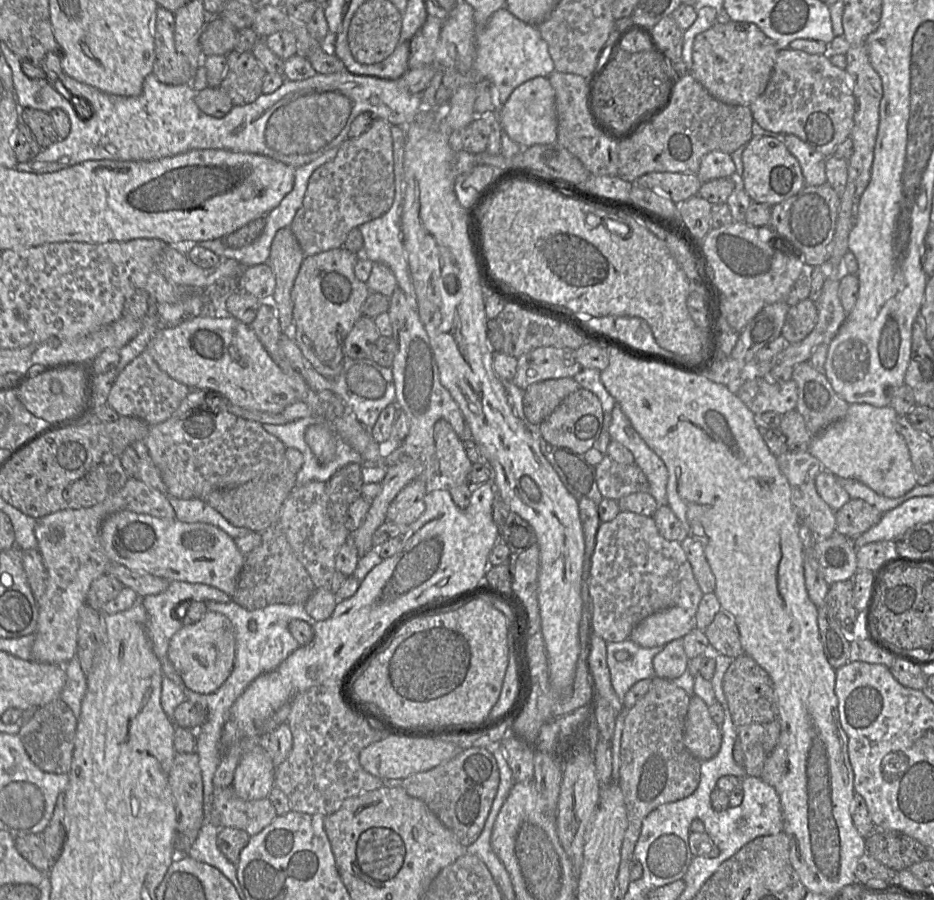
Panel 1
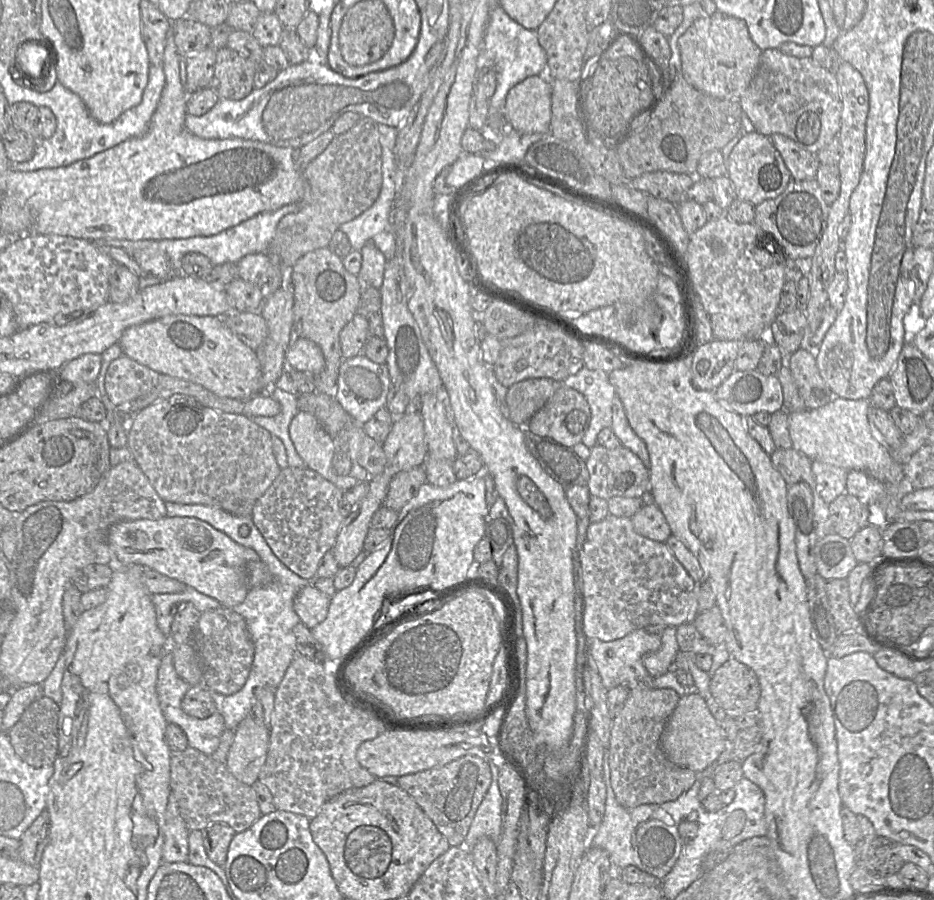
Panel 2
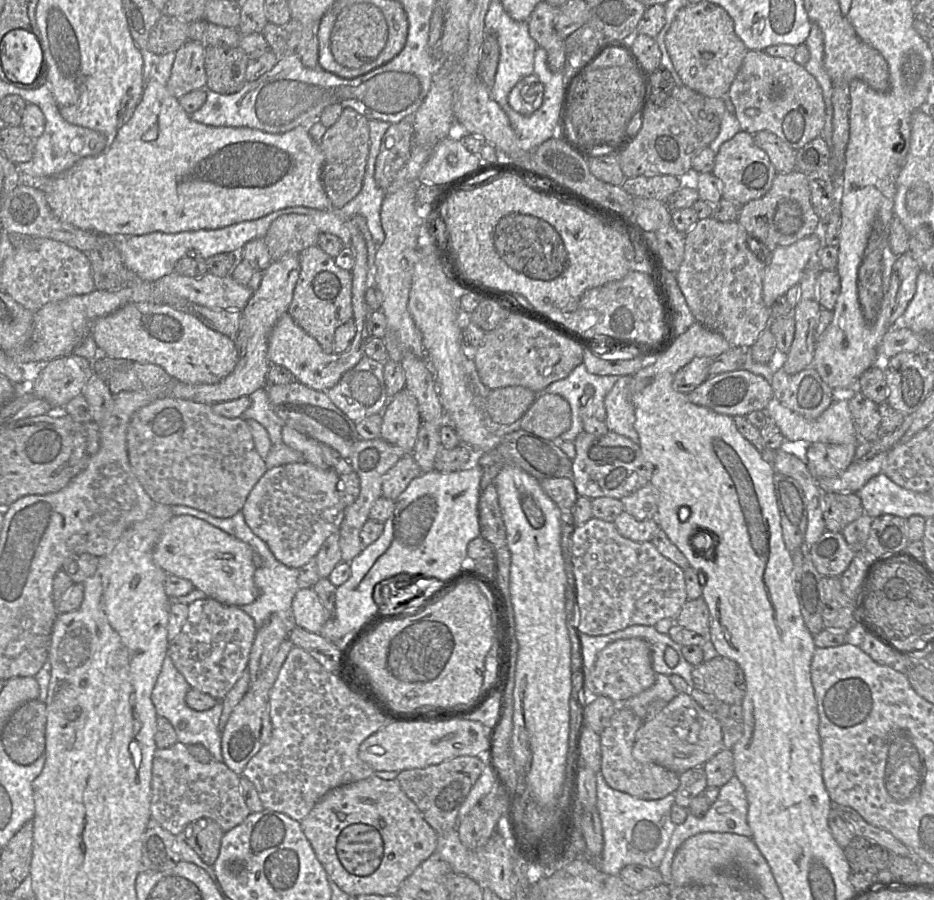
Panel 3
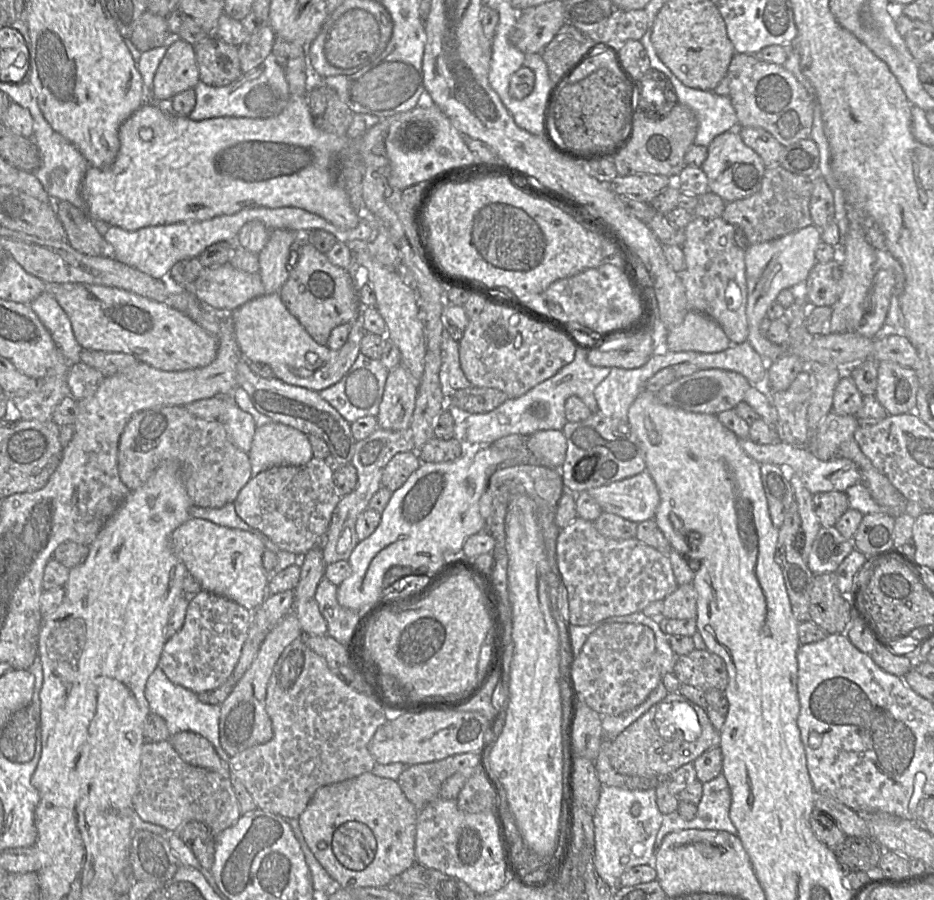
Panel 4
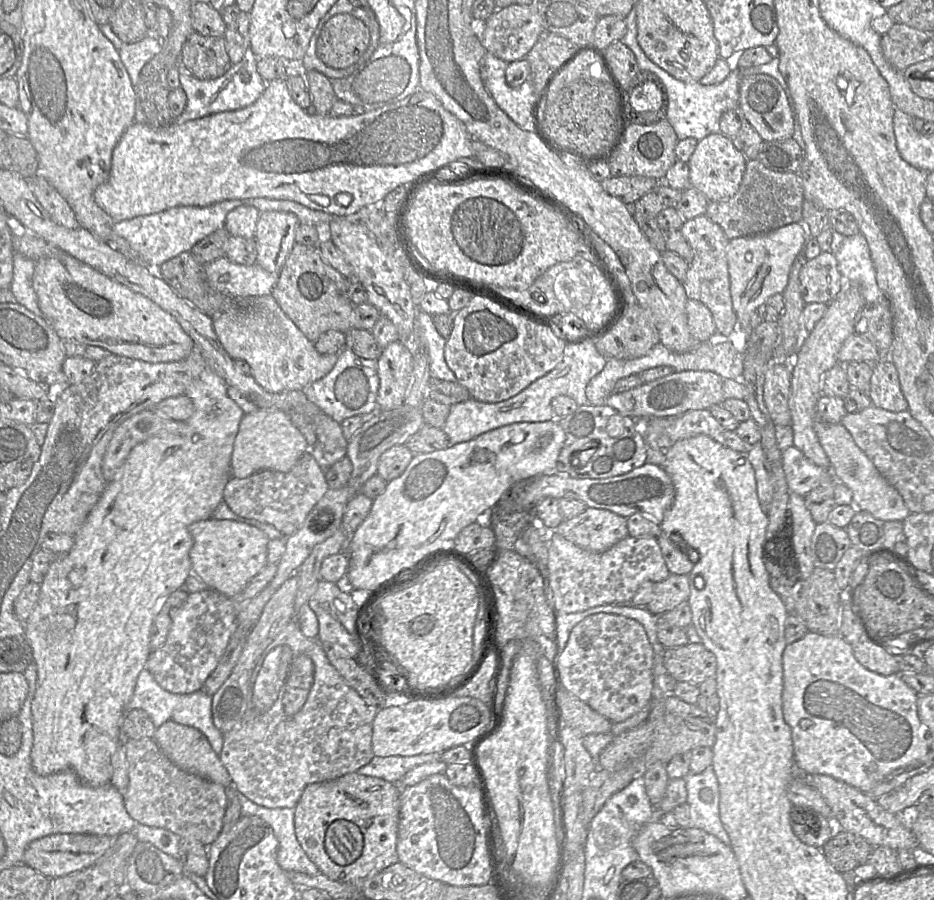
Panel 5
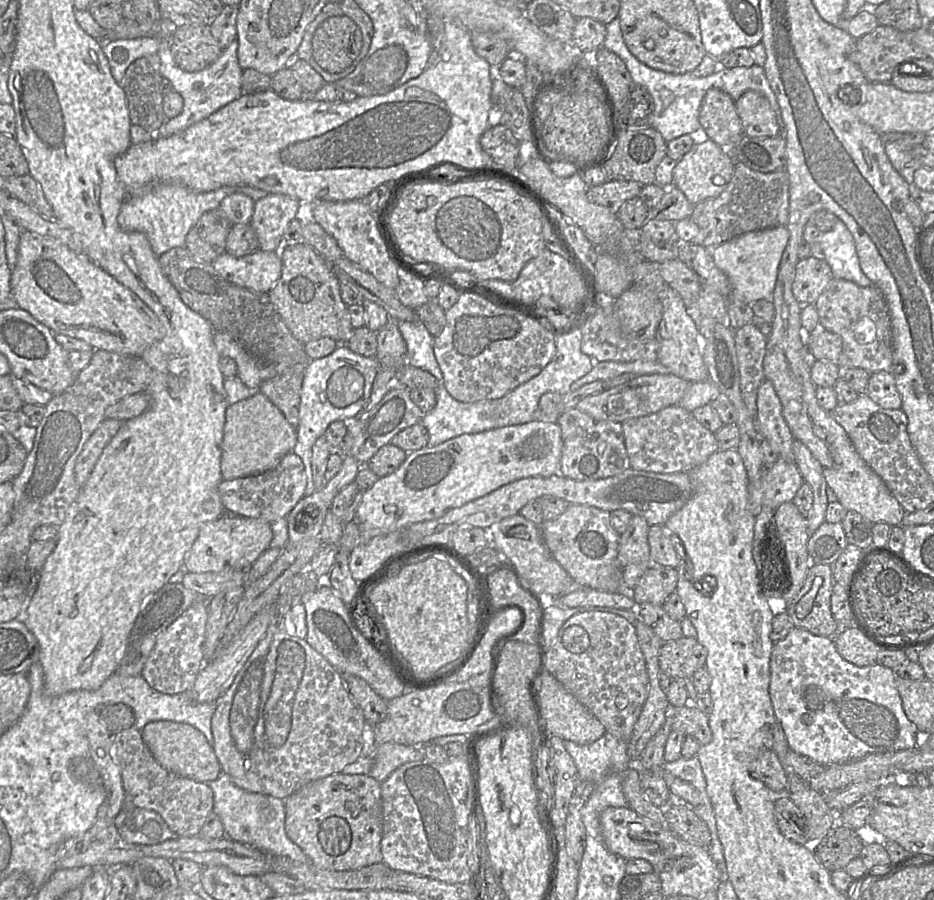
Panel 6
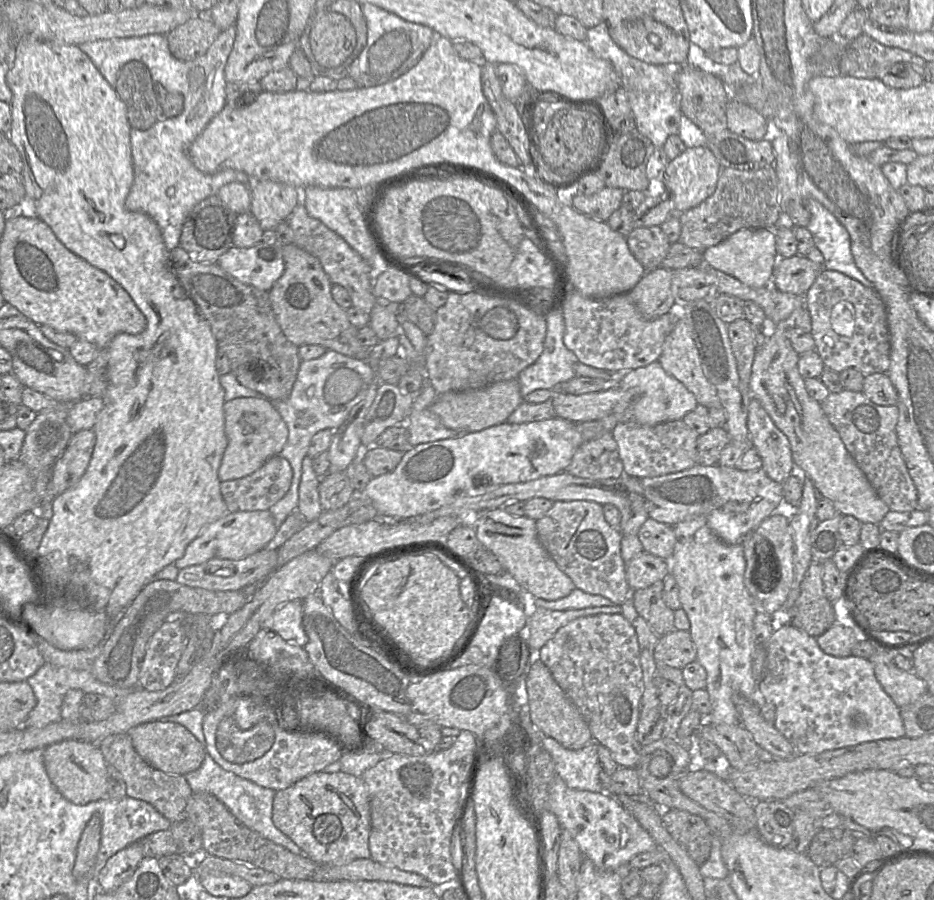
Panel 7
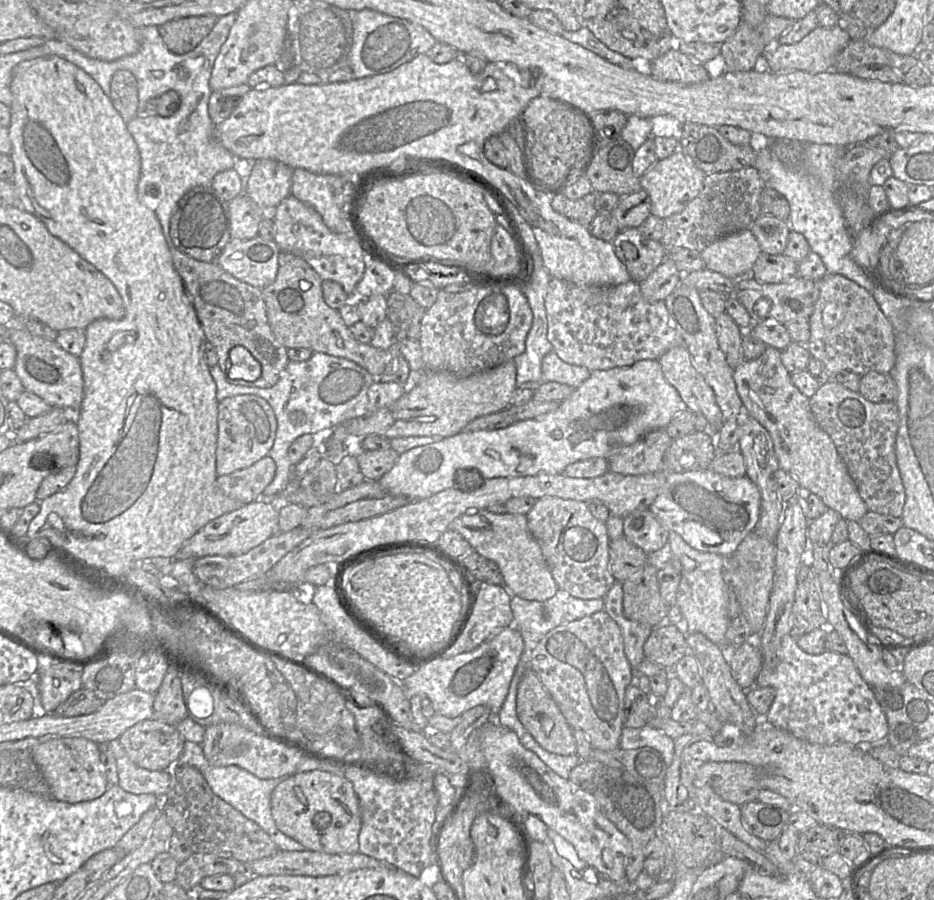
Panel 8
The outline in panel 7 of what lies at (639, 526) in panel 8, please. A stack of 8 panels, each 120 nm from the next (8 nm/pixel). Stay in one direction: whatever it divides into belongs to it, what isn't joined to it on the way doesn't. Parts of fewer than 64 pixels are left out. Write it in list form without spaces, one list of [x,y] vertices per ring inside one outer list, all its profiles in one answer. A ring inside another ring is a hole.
[[[648,518],[637,536],[646,553],[664,560],[672,556],[676,542],[672,526]]]

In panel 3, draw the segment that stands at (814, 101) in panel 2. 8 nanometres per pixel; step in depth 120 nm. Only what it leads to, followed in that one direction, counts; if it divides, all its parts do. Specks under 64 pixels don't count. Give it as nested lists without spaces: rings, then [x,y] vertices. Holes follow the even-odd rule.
[[[765,51],[747,52],[728,91],[742,131],[775,134],[798,150],[821,135],[825,124],[825,102],[816,79],[793,59],[768,55]]]

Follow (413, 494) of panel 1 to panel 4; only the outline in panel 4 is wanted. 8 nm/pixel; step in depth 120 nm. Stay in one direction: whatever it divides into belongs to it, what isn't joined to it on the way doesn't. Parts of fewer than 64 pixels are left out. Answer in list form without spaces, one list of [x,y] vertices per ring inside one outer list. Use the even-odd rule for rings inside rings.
[[[417,452],[396,454],[386,465],[382,474],[382,486],[394,492],[404,485],[410,475],[422,464]]]

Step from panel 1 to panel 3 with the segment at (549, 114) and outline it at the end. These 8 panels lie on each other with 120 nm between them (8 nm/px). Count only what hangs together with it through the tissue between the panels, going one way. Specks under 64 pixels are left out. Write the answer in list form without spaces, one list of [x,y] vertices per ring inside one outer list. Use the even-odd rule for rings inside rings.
[[[537,75],[522,78],[510,91],[508,102],[518,113],[529,116],[538,110],[544,97],[544,85]]]

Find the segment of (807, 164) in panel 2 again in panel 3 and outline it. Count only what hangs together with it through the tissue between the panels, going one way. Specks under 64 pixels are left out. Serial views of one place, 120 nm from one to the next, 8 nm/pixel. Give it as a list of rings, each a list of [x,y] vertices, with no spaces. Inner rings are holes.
[[[769,131],[753,135],[755,144],[768,155],[777,173],[787,174],[795,170],[796,150]]]

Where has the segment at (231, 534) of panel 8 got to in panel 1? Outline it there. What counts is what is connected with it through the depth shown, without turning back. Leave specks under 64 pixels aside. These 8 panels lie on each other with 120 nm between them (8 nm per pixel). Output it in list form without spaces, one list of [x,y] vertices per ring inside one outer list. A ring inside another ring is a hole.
[[[132,511],[116,512],[101,524],[100,537],[111,563],[130,570],[146,572],[167,579],[191,584],[205,584],[233,596],[245,556],[234,539],[221,529],[206,523],[185,523],[156,518]]]

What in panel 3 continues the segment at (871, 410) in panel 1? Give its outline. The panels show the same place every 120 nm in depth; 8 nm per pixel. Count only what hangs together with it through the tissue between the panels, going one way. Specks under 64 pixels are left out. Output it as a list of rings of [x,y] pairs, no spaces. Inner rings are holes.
[[[774,397],[770,400],[763,412],[774,421],[784,438],[788,441],[795,442],[803,440],[810,444],[816,442],[848,444],[862,441],[853,422],[852,414],[848,406],[848,397],[836,397],[828,409],[814,420],[806,419],[791,411]]]

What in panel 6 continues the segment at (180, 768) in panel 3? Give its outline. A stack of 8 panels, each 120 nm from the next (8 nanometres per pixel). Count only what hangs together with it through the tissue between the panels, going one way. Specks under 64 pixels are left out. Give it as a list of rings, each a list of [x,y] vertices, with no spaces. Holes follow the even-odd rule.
[[[134,726],[112,735],[112,742],[125,794],[132,798],[134,806],[158,813],[178,836],[197,836],[213,812],[212,789],[206,783],[182,777],[163,768],[144,743],[140,730]]]

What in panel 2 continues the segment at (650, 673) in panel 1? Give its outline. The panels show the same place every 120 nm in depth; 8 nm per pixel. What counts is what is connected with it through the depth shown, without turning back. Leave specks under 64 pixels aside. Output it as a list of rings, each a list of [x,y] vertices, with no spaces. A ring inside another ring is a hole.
[[[644,629],[635,630],[625,637],[604,642],[599,639],[588,639],[588,651],[590,657],[592,657],[598,673],[601,677],[603,685],[607,689],[612,689],[617,686],[629,686],[631,689],[638,685],[648,683],[651,678],[650,674],[643,665],[643,656],[649,652],[656,652],[661,647],[661,637],[660,635],[654,635],[647,632]],[[608,650],[612,650],[614,656],[609,656],[607,654]]]

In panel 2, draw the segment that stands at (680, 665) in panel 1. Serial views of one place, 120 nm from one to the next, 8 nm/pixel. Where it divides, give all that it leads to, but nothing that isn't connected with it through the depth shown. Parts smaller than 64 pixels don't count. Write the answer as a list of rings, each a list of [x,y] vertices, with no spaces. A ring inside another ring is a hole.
[[[666,626],[661,637],[661,647],[656,652],[649,652],[643,656],[643,665],[651,677],[666,674],[680,652],[676,637],[676,627]]]

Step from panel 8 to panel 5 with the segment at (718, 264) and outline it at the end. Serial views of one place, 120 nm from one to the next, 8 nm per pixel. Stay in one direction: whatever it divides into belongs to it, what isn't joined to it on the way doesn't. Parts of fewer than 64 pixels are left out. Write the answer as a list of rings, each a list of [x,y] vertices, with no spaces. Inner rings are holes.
[[[800,222],[800,223],[793,223],[790,225],[783,226],[779,229],[776,229],[774,231],[771,231],[769,233],[765,234],[760,234],[760,235],[754,235],[754,236],[747,236],[747,237],[740,237],[740,238],[735,238],[732,240],[729,240],[727,250],[726,250],[726,258],[727,258],[727,263],[728,263],[728,272],[729,272],[729,278],[730,278],[730,292],[731,292],[731,298],[732,298],[732,303],[733,303],[733,308],[734,311],[737,315],[738,319],[738,328],[745,333],[747,336],[747,346],[748,346],[748,337],[753,331],[751,325],[750,325],[750,318],[751,315],[762,305],[766,304],[766,301],[773,295],[776,294],[782,294],[788,284],[788,279],[789,279],[789,274],[792,265],[794,262],[802,255],[806,241],[808,238],[808,233],[806,232],[806,227],[805,225]]]

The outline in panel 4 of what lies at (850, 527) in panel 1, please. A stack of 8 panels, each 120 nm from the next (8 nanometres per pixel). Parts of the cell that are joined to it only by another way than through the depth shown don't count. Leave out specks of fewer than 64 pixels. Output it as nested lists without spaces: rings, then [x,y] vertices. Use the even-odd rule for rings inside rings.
[[[830,491],[813,495],[813,506],[822,528],[834,527],[849,509],[845,492]]]

